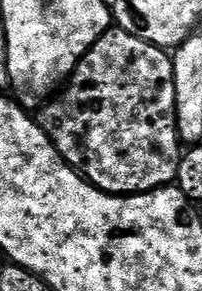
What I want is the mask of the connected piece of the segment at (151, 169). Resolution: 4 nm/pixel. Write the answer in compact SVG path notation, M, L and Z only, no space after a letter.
M116 25L111 26L109 31L103 33L84 53L84 57L76 65L76 69L70 74L69 79L65 80L64 86L49 101L43 102L36 115L40 129L44 129L46 136L56 145L60 157L69 167L73 167L83 179L86 179L96 189L100 189L109 195L143 195L149 191L159 191L161 187L168 187L174 183L176 169L180 165L180 157L184 150L184 144L179 139L177 133L177 115L176 115L176 90L173 80L173 58L171 52L164 47L157 47L140 37L132 37L124 29Z

